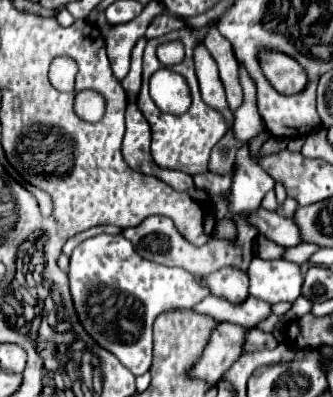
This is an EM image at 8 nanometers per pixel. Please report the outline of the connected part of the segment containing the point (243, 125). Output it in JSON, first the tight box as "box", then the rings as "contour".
{"box":[232,65,264,141],"contour":[[[240,65],[240,73],[242,73],[242,87],[244,87],[244,105],[234,113],[232,133],[238,141],[244,141],[248,137],[256,137],[258,133],[262,133],[264,121],[256,107],[254,83],[250,81],[250,77],[246,77],[246,69],[242,69],[242,65]]]}

